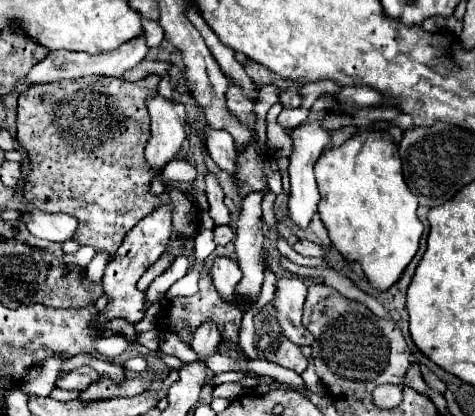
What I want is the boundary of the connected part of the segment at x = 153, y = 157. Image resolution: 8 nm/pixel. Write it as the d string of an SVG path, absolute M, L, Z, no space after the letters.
M156 93L148 97L148 113L152 119L152 139L146 145L146 159L152 167L164 167L180 151L186 137L184 105Z

